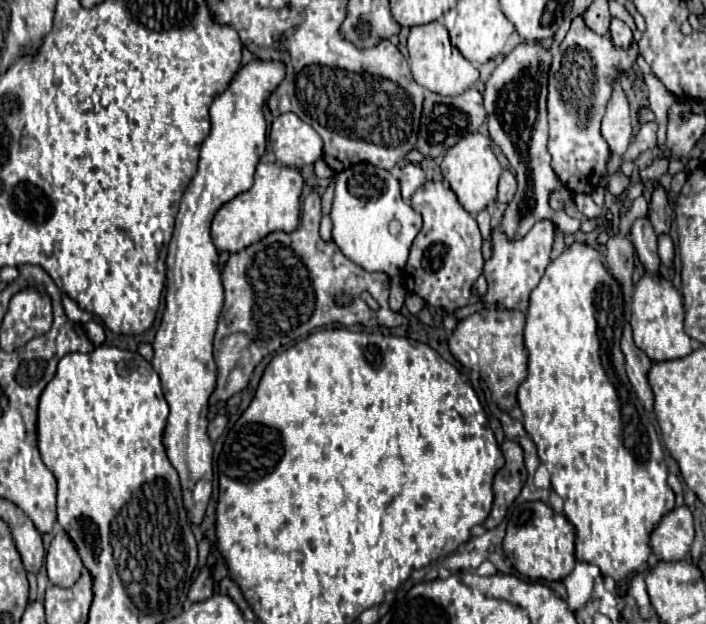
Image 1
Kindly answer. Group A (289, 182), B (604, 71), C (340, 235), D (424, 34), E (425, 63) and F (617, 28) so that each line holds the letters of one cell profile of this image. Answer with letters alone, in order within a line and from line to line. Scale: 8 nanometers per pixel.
A
B
C
D E
F

